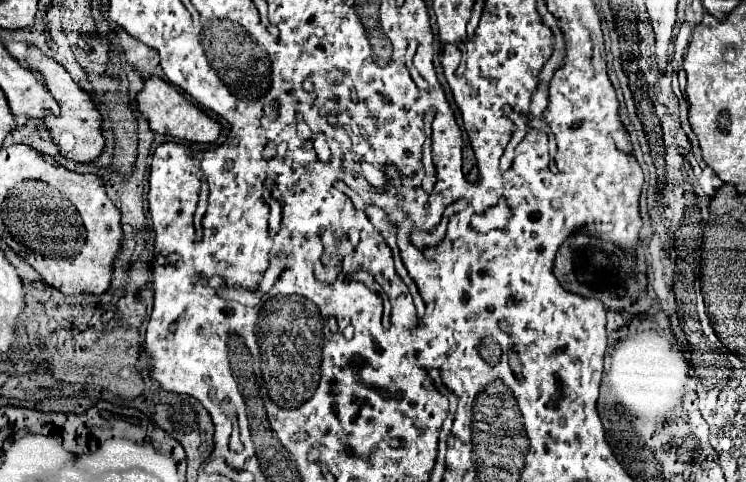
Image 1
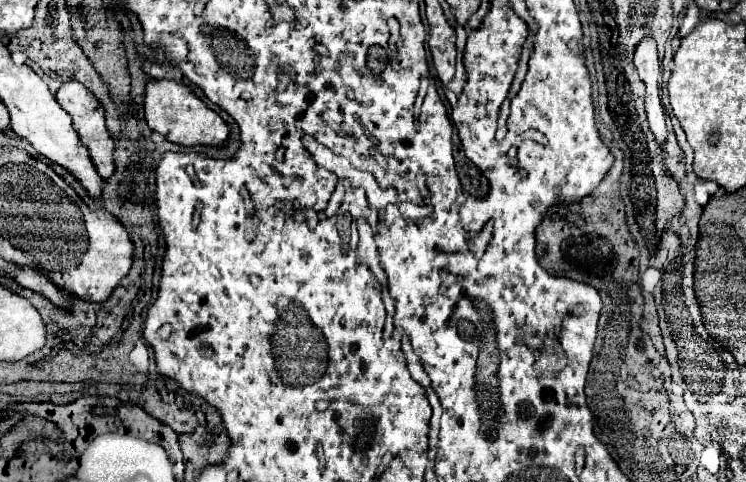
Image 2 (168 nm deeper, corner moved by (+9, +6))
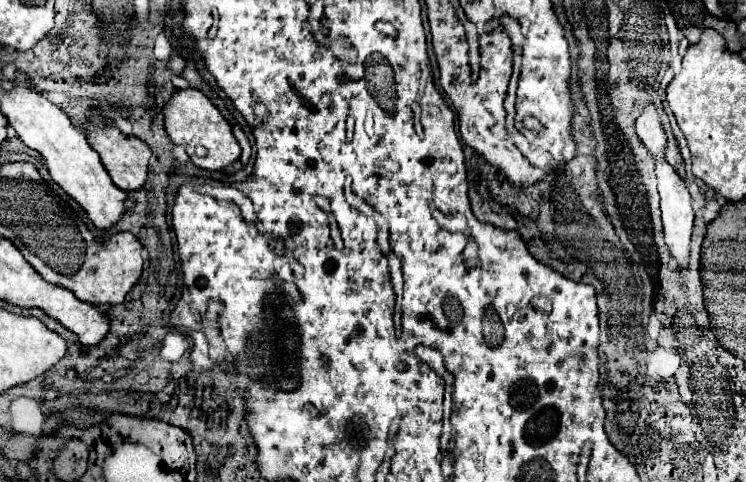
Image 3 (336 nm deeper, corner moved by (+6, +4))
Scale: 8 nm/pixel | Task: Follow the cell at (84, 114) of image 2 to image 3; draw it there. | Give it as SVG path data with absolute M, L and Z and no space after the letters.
M115 123L109 125L87 125L87 141L89 145L101 155L101 161L107 169L107 173L111 175L113 183L123 189L123 191L137 191L143 189L143 185L147 183L147 173L149 173L149 157L151 157L151 149L147 147L147 143L143 143L141 139L127 137L125 133L121 133Z

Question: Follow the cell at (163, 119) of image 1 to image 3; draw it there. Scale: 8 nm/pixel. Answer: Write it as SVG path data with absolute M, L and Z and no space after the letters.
M197 89L177 91L165 107L165 131L175 145L183 145L189 159L207 171L221 171L239 159L241 147L231 131L231 125L219 109Z

